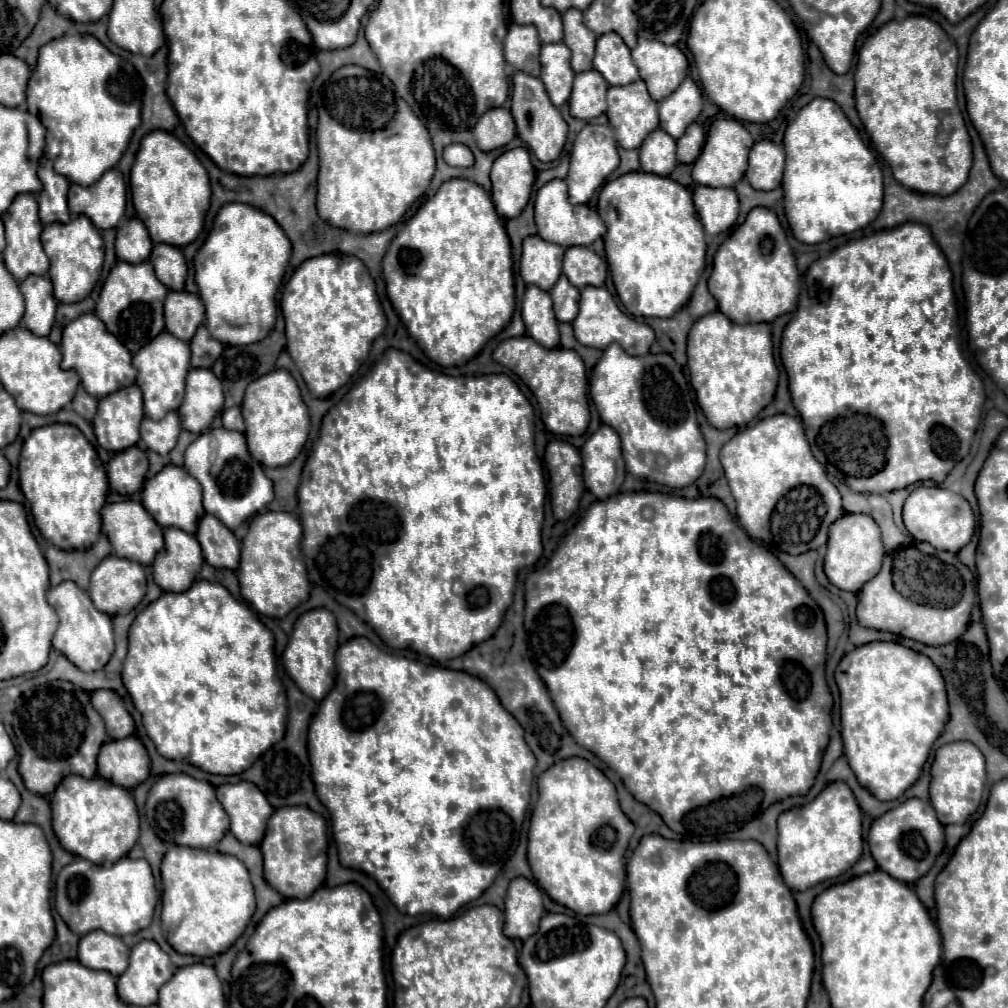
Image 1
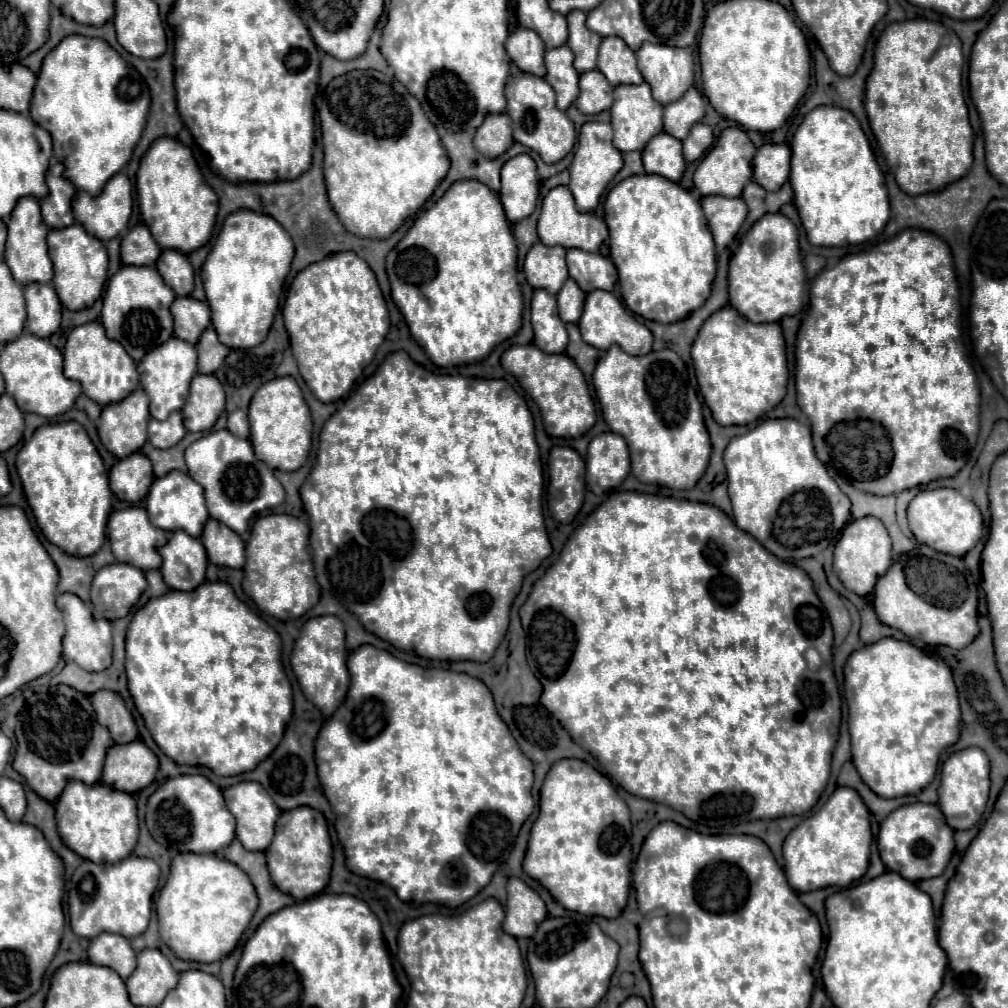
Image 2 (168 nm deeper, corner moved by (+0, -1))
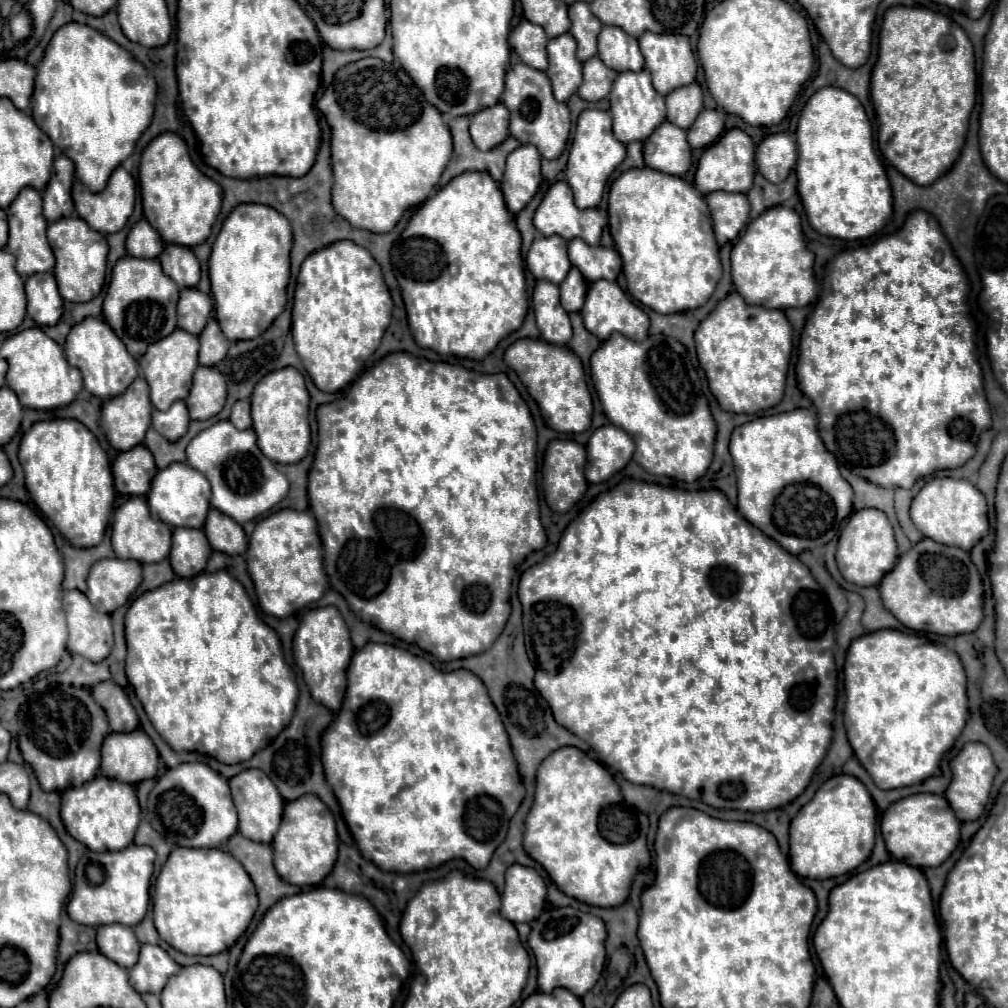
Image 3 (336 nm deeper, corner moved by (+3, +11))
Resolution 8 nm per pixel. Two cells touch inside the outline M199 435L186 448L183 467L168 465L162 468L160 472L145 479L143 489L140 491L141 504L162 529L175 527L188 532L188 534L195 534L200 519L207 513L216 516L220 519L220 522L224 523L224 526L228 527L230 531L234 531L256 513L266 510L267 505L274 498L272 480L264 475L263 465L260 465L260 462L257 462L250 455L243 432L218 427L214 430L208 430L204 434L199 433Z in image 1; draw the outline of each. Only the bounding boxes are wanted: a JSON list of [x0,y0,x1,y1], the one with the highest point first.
[[183,427,274,531],[141,465,204,534]]

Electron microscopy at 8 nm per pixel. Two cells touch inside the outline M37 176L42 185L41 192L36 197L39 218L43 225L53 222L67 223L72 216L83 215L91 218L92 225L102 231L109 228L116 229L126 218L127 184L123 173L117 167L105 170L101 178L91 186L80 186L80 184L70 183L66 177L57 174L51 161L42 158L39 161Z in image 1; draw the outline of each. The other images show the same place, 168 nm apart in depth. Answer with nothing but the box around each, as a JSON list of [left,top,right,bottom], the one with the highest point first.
[[36,158,72,224],[67,168,127,230]]

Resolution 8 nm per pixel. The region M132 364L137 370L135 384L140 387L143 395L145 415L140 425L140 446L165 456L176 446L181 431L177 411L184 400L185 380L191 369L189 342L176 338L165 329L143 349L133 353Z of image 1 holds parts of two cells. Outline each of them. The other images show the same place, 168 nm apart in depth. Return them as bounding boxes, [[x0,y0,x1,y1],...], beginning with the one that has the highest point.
[[133,330,191,420],[140,411,180,456]]

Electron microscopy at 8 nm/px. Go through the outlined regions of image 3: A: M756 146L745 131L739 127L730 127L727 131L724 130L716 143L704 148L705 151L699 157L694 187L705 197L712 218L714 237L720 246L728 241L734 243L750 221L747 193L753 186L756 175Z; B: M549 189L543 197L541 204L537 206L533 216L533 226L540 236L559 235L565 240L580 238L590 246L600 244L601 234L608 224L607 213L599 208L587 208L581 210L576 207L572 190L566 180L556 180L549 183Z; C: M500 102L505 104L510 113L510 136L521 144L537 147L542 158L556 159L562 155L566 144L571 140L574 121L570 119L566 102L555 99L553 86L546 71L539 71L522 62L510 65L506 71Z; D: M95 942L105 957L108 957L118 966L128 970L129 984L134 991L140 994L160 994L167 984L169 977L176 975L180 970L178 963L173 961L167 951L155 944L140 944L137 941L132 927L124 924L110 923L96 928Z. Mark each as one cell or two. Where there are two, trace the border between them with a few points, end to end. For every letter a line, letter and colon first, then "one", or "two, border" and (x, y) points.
A: two, border (746, 194), (740, 192), (729, 193), (726, 190), (713, 190), (704, 196)
B: one
C: one
D: two, border (140, 944), (137, 959), (128, 970)

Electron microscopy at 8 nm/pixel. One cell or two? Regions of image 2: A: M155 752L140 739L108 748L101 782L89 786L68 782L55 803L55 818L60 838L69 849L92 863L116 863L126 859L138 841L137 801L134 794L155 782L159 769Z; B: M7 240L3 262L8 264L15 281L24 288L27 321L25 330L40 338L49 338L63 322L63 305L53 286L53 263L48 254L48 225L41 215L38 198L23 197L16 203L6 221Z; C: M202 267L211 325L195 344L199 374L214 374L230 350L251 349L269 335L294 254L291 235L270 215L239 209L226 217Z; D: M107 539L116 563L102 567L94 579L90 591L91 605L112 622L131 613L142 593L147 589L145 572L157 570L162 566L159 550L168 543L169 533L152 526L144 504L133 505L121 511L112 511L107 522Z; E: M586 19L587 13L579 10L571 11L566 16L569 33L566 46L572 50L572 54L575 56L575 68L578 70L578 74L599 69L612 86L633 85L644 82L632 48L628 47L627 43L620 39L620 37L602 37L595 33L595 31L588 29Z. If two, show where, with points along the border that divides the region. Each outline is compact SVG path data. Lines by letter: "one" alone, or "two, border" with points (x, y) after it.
A: two, border (101, 781), (104, 785), (133, 795)
B: two, border (50, 282), (29, 282), (23, 286)
C: two, border (211, 323), (219, 340), (230, 349)
D: two, border (116, 562), (127, 562), (145, 571)
E: two, border (603, 37), (598, 47), (597, 68)

